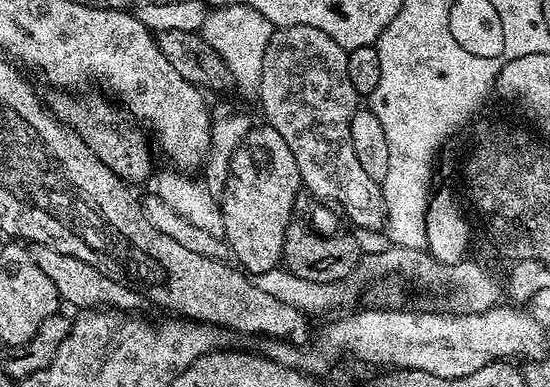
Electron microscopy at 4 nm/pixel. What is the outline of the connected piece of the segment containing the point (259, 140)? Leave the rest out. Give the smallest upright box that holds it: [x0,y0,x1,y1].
[221,124,301,276]

